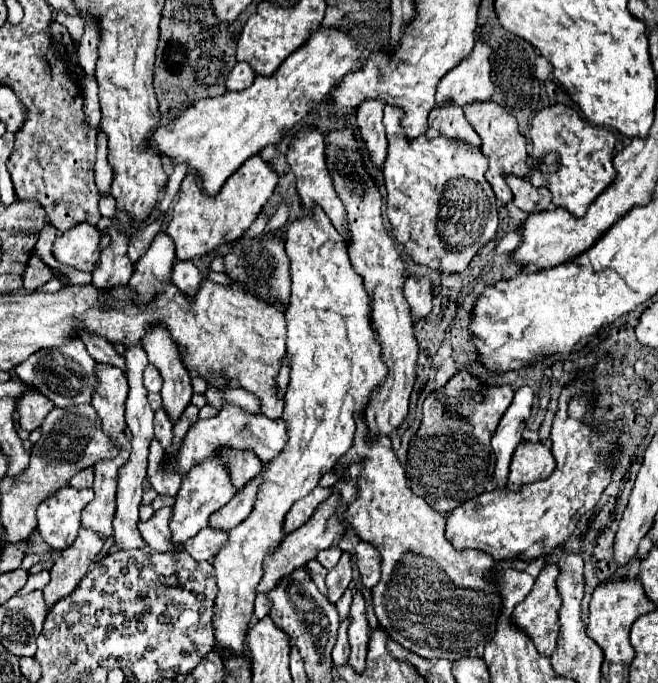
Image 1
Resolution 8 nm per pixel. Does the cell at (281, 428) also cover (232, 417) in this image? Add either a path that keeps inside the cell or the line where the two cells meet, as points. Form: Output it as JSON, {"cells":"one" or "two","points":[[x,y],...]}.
{"cells":"one","points":[[280,429],[270,427]]}

